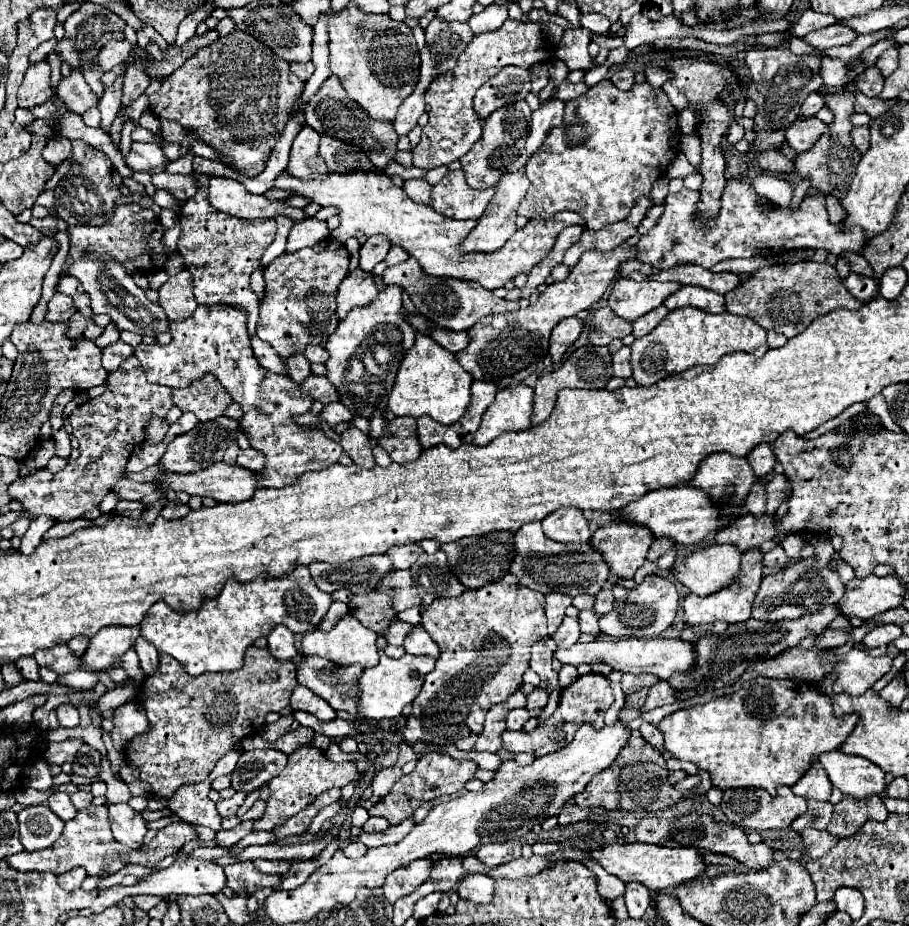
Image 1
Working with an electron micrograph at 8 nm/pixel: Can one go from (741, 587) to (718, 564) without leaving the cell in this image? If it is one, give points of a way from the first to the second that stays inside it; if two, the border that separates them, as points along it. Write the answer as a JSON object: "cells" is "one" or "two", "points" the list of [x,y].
{"cells":"two","points":[[691,593],[706,597],[733,582],[741,570],[742,554]]}

